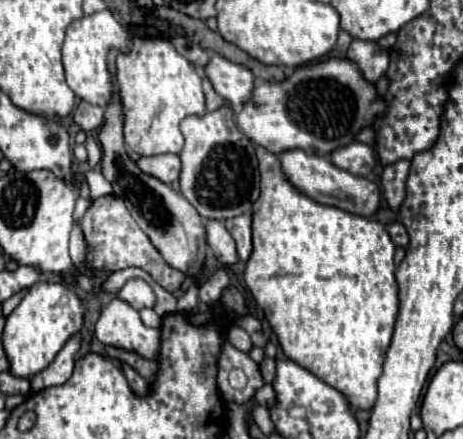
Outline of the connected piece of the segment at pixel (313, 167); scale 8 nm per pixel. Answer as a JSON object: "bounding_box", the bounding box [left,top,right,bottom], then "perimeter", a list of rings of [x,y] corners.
{"bounding_box":[279,148,379,216],"perimeter":[[[295,148],[295,150],[281,152],[279,162],[281,162],[281,170],[283,170],[285,178],[301,194],[309,196],[311,200],[315,200],[319,204],[333,206],[333,208],[339,208],[339,210],[345,210],[345,212],[357,214],[357,216],[371,216],[379,208],[377,184],[363,178],[363,176],[355,176],[351,172],[337,168],[329,158],[323,158],[323,156],[317,156],[317,154],[307,154],[307,152]]]}

